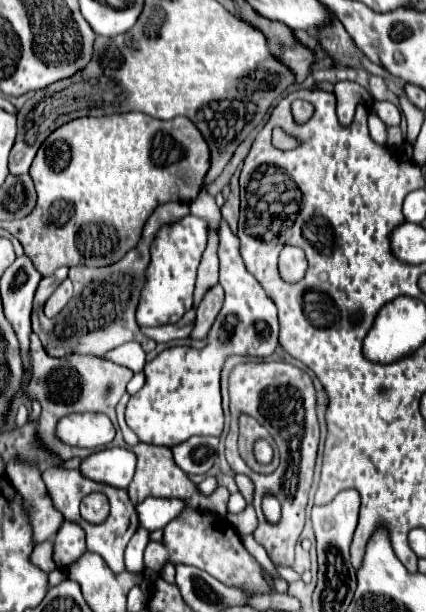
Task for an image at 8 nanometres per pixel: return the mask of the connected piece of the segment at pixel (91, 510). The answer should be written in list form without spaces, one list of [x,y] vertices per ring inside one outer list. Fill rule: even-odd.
[[[92,493],[82,499],[80,513],[90,523],[102,523],[108,517],[108,497],[104,493]]]

